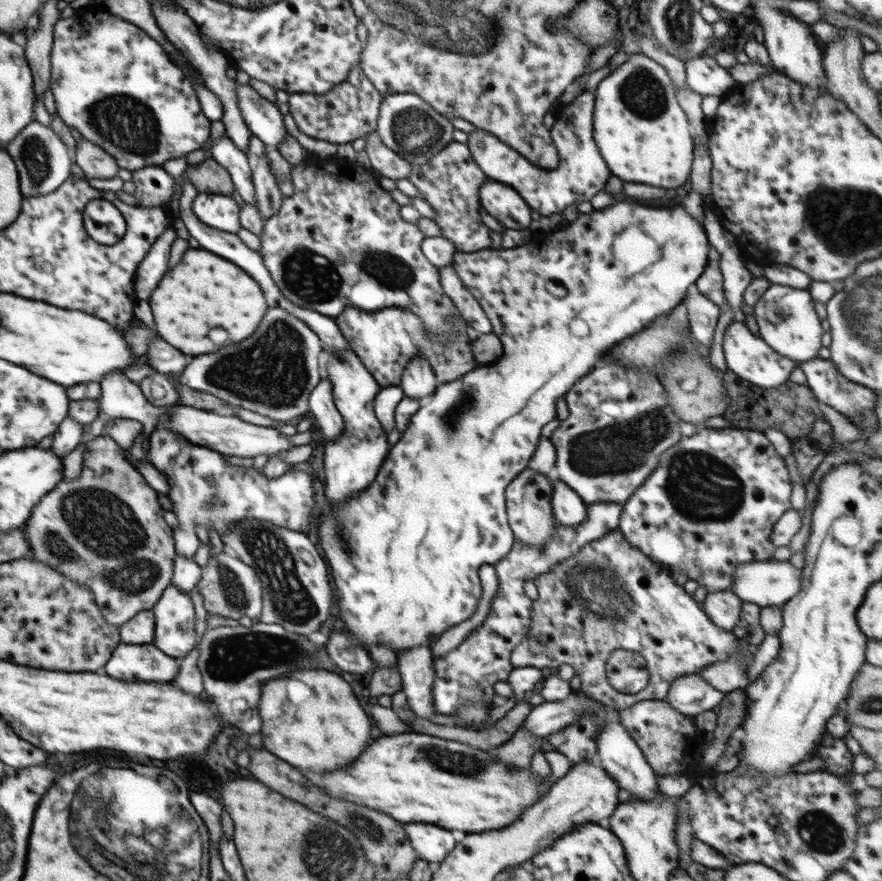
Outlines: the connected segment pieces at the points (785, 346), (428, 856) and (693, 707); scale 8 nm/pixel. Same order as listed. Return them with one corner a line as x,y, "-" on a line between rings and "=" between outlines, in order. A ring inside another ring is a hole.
772,283
754,306
760,337
772,350
776,350
778,355
794,360
798,364
819,357
818,351
822,346
820,342
824,333
822,320
814,312
812,300
809,290
798,290
=
405,823
405,835
408,835
412,848
418,858
433,865
441,863
446,855
456,846
452,832
435,824
=
694,673
674,680
664,700
681,714
695,717
702,712
712,711
721,704
724,696
725,693
716,690

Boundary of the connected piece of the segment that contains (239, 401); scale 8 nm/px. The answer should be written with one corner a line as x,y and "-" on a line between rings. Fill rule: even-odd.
269,308
250,340
230,344
214,354
196,356
180,380
224,402
257,412
272,420
294,422
309,411
309,396
320,382
318,358
323,351
320,337
285,308
-
234,354
234,360
232,360

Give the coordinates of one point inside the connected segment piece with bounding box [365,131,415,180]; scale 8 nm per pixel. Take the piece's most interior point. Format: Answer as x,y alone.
386,162

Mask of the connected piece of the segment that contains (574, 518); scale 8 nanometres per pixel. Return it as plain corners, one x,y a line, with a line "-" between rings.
552,475
552,512
556,521
566,527
582,524
587,519
587,504
578,494
563,483
556,475

